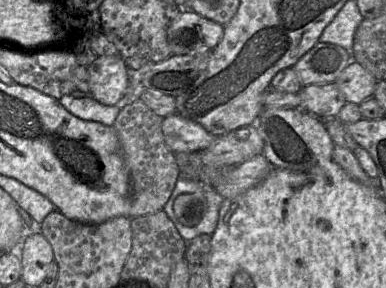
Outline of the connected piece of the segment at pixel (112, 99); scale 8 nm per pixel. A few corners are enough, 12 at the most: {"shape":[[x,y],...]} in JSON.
{"shape":[[119,55],[88,66],[89,95],[103,105],[124,97],[130,70]]}

